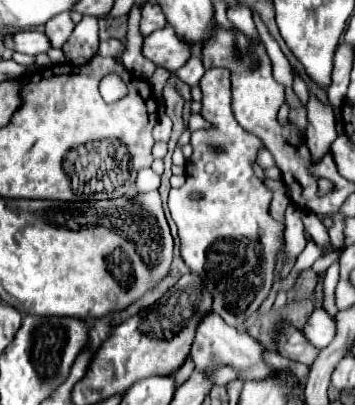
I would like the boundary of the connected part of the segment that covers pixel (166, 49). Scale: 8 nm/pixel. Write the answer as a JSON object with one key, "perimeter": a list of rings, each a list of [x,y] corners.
{"perimeter":[[[166,25],[164,29],[154,31],[152,35],[144,37],[144,55],[148,59],[152,59],[156,65],[166,67],[168,71],[178,71],[188,59],[190,59],[190,51],[192,45],[186,41],[182,41],[174,27]]]}

